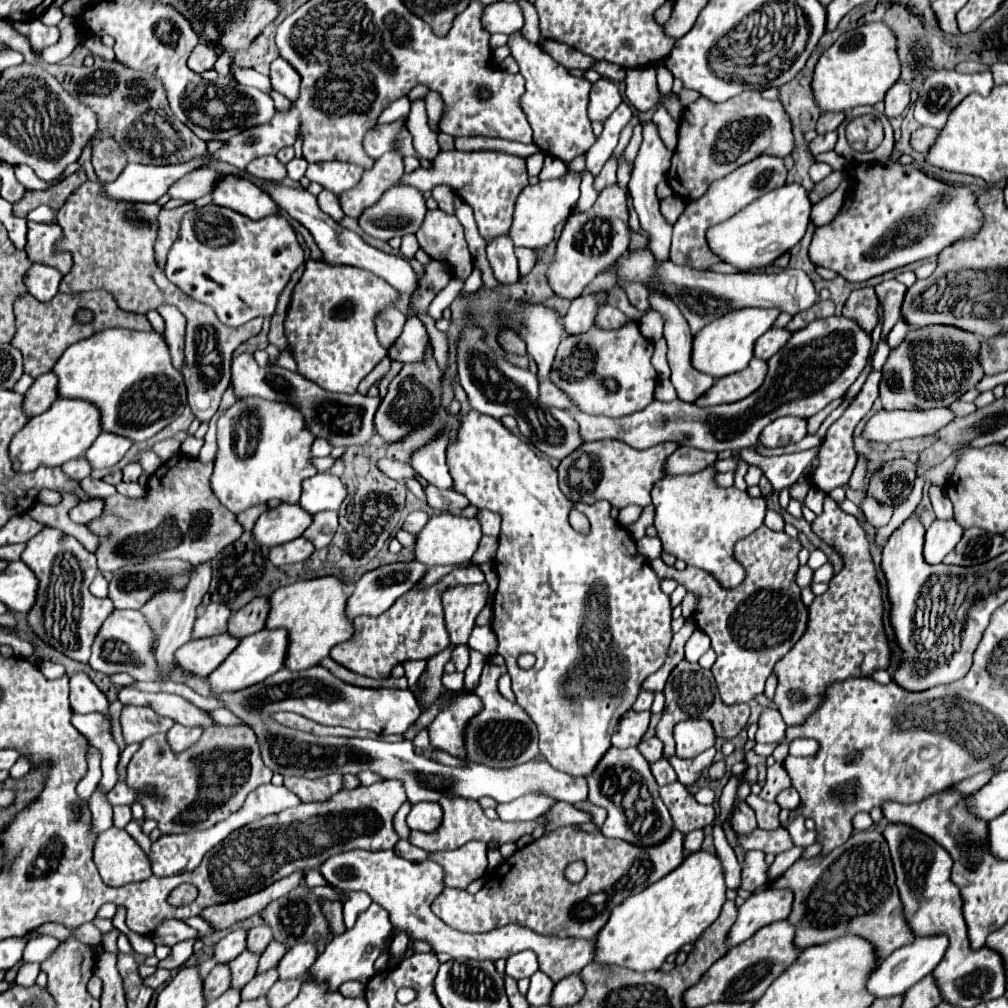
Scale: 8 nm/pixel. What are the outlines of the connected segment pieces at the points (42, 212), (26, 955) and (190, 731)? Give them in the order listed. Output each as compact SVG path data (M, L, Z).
M39 206L39 208L33 208L25 218L33 220L33 222L55 222L55 216L57 216L57 212L53 212L51 208Z
M43 936L43 938L35 938L31 942L27 942L25 952L23 952L23 964L31 964L31 962L43 962L45 956L55 950L55 946L59 946L57 940L53 940L51 936Z
M175 724L175 726L169 730L167 738L169 738L169 742L171 742L171 748L173 748L175 752L179 752L179 750L185 750L187 746L191 746L191 744L201 736L201 732L203 732L203 728L199 728L199 726L191 728L191 726Z

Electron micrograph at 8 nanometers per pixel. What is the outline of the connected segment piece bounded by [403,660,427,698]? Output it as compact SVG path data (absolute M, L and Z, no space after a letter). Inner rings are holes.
M411 660L411 662L405 662L405 664L403 664L405 676L407 676L407 680L409 680L409 690L415 694L415 698L419 698L419 696L417 696L417 681L419 680L419 676L423 674L425 666L427 666L425 660Z

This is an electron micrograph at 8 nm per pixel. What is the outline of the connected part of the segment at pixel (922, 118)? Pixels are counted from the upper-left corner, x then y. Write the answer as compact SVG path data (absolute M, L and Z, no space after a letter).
M937 70L933 74L929 74L923 82L923 86L919 88L919 98L915 102L915 110L913 116L921 126L931 126L941 130L947 122L949 112L971 92L979 92L981 96L987 96L993 88L993 78L991 72L979 72L979 74L959 74L955 70Z

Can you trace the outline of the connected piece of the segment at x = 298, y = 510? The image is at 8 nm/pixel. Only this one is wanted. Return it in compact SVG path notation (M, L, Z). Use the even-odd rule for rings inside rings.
M279 504L263 512L253 528L253 536L263 546L277 546L299 538L307 526L311 526L313 516L299 504Z

